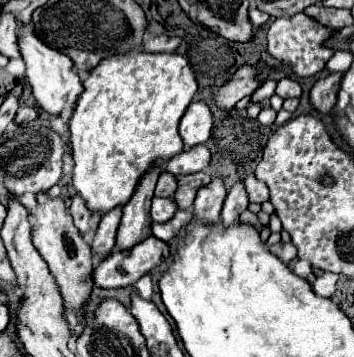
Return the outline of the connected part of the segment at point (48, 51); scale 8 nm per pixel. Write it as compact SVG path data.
M32 25L18 31L18 51L26 63L26 77L32 85L32 93L36 97L38 107L42 107L44 111L48 111L52 115L68 117L78 101L78 95L84 91L72 59L68 55L52 49L50 45L42 43L42 39L38 39L38 35L34 35Z

